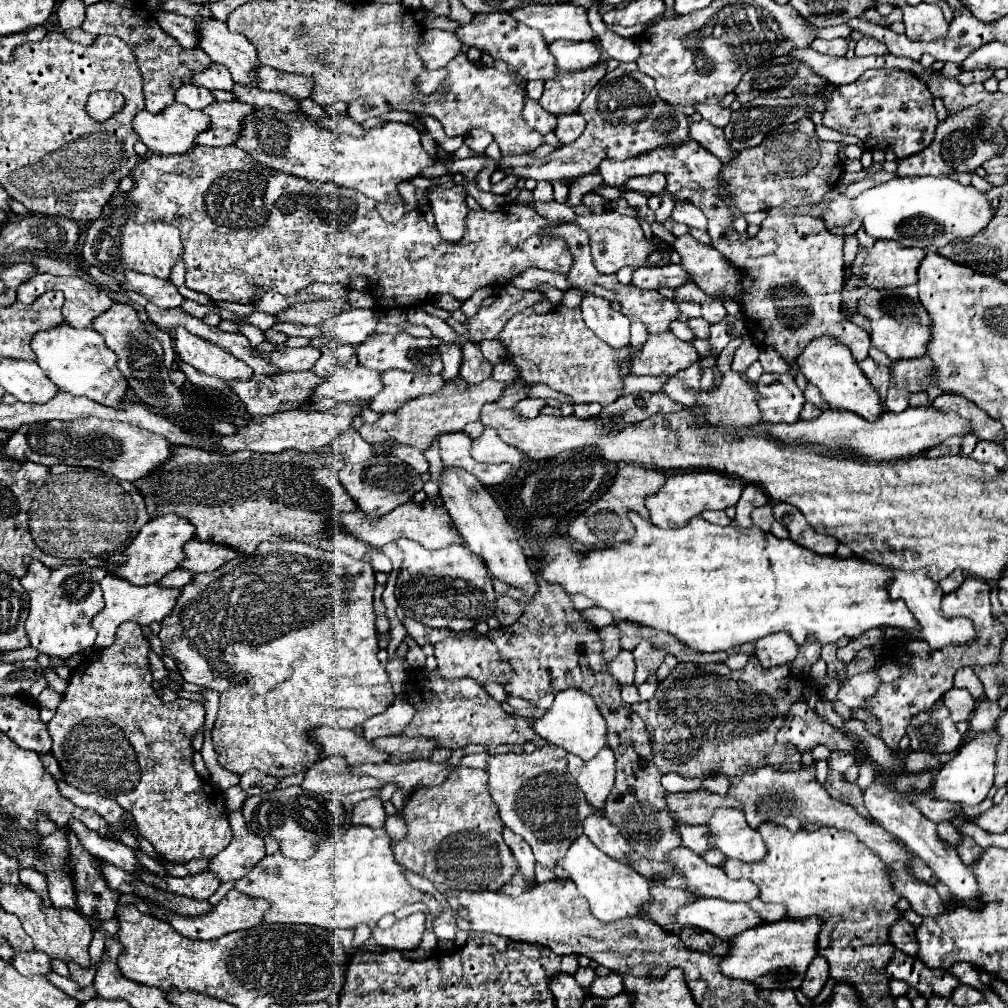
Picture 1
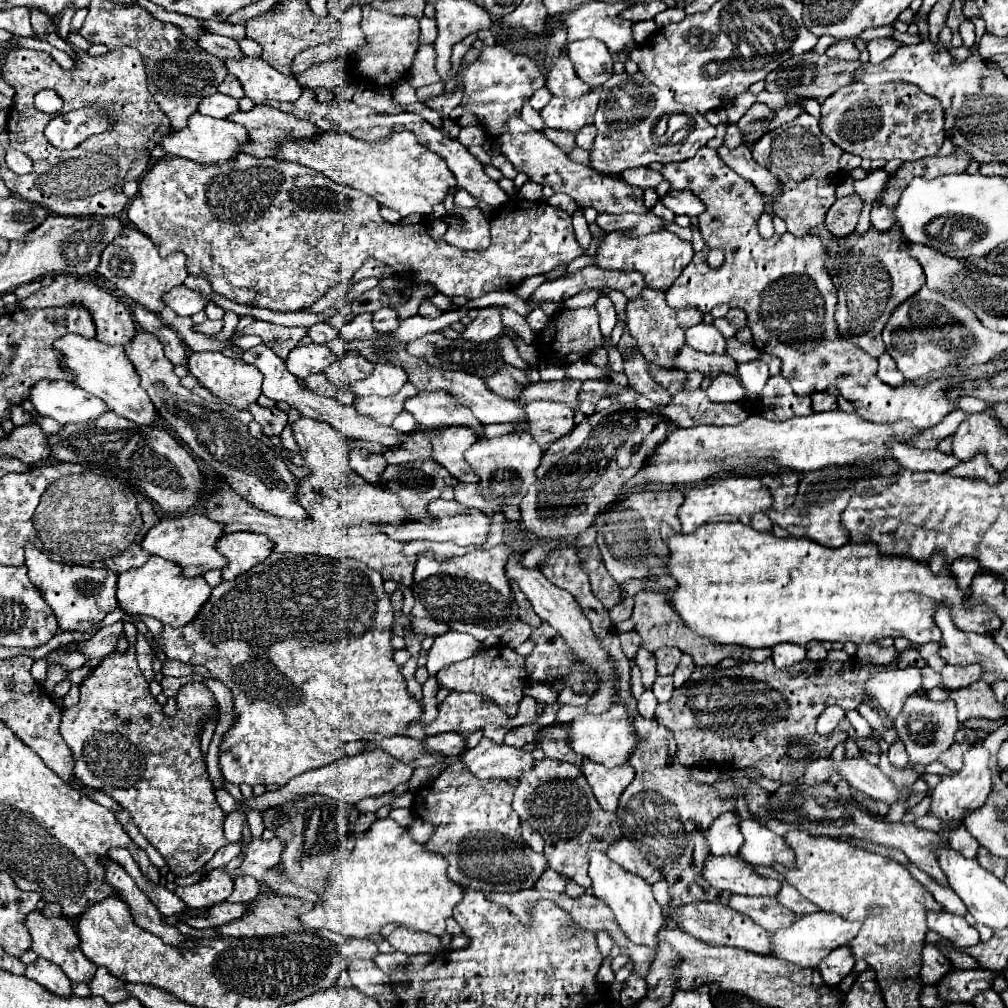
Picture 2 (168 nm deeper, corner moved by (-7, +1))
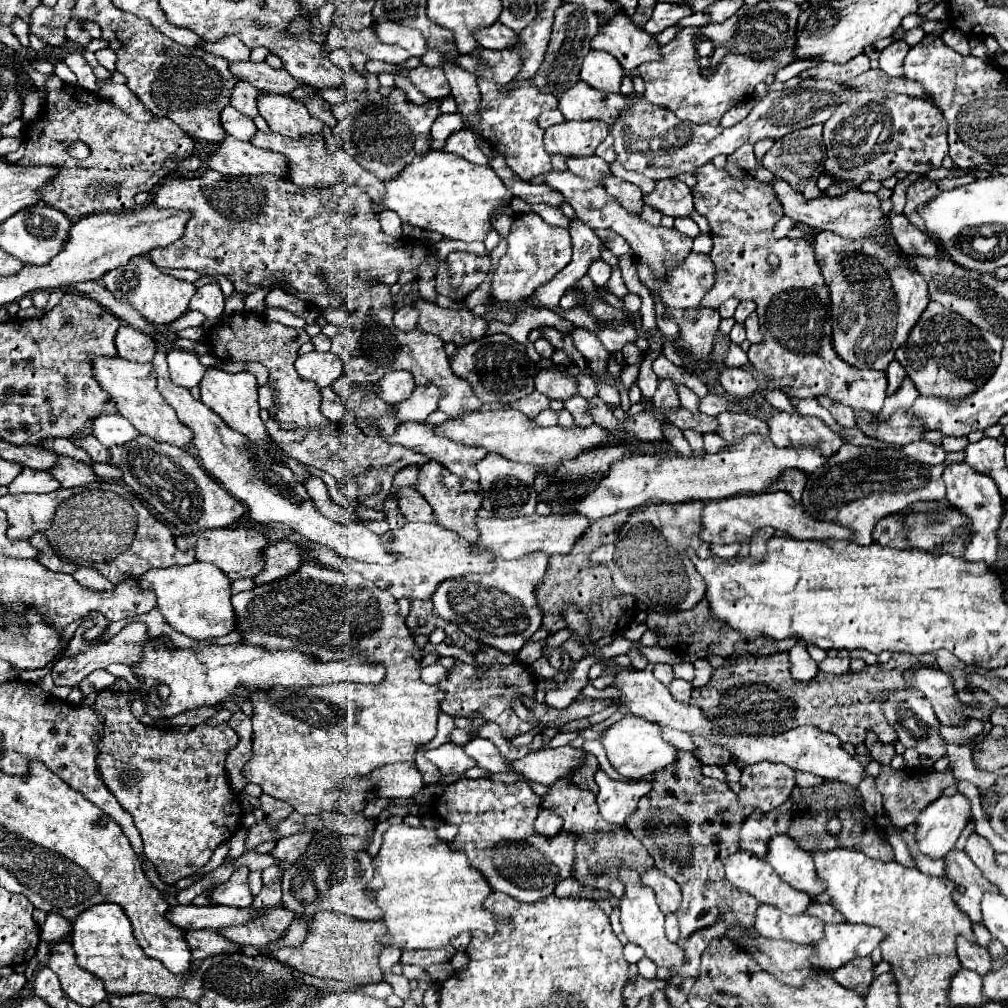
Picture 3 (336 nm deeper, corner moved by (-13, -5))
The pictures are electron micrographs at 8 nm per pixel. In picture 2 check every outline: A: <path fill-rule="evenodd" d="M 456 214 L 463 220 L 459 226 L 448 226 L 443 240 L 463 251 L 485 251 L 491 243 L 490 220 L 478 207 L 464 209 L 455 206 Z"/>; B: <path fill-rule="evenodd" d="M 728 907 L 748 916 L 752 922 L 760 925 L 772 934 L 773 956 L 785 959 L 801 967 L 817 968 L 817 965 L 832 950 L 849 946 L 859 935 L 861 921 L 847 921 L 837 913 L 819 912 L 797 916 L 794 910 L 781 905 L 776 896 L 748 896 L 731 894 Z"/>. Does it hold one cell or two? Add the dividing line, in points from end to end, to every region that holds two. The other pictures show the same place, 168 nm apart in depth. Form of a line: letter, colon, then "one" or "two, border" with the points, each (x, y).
A: one
B: two, border (798, 917), (791, 925), (776, 930), (772, 934)

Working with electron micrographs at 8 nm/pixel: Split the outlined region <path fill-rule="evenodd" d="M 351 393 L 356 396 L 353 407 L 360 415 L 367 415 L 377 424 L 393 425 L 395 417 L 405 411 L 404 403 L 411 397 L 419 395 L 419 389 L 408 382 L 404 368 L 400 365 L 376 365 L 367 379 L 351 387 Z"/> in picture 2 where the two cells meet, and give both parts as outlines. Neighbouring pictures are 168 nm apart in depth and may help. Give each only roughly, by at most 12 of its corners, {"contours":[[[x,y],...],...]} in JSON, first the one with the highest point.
{"contours":[[[376,365],[351,387],[356,398],[396,395],[407,382],[400,365]],[[407,382],[389,397],[358,397],[353,407],[377,424],[393,425],[419,389]]]}

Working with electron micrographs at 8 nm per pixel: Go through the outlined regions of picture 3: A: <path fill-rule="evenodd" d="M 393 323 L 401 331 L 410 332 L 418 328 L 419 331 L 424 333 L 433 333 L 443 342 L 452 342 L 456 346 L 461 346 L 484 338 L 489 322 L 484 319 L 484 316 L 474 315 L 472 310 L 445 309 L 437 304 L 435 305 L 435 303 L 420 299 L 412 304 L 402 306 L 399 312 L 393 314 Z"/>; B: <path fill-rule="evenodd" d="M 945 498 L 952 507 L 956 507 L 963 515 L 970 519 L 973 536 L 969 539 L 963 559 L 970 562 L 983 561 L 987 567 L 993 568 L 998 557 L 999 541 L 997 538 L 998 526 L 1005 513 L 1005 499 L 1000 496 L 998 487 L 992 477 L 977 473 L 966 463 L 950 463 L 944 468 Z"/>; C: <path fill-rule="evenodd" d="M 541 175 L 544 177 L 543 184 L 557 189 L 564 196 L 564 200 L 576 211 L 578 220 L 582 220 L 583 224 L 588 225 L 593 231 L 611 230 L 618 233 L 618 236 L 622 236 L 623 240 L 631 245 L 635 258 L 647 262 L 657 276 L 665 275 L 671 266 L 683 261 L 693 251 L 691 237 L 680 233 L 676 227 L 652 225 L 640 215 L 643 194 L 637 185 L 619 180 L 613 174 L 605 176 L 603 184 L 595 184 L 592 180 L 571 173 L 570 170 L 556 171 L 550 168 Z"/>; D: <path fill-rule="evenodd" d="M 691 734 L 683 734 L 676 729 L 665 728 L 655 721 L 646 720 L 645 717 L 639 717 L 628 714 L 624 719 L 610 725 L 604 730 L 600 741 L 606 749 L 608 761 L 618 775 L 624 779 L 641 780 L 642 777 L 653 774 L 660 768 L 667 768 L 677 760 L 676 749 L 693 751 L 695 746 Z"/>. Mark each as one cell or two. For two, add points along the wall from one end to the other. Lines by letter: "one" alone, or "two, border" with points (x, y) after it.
A: two, border (412, 303), (412, 307), (417, 312), (415, 324), (417, 327)
B: one
C: two, border (603, 184), (624, 206), (629, 210), (639, 213)
D: two, border (661, 726), (661, 736), (675, 749)

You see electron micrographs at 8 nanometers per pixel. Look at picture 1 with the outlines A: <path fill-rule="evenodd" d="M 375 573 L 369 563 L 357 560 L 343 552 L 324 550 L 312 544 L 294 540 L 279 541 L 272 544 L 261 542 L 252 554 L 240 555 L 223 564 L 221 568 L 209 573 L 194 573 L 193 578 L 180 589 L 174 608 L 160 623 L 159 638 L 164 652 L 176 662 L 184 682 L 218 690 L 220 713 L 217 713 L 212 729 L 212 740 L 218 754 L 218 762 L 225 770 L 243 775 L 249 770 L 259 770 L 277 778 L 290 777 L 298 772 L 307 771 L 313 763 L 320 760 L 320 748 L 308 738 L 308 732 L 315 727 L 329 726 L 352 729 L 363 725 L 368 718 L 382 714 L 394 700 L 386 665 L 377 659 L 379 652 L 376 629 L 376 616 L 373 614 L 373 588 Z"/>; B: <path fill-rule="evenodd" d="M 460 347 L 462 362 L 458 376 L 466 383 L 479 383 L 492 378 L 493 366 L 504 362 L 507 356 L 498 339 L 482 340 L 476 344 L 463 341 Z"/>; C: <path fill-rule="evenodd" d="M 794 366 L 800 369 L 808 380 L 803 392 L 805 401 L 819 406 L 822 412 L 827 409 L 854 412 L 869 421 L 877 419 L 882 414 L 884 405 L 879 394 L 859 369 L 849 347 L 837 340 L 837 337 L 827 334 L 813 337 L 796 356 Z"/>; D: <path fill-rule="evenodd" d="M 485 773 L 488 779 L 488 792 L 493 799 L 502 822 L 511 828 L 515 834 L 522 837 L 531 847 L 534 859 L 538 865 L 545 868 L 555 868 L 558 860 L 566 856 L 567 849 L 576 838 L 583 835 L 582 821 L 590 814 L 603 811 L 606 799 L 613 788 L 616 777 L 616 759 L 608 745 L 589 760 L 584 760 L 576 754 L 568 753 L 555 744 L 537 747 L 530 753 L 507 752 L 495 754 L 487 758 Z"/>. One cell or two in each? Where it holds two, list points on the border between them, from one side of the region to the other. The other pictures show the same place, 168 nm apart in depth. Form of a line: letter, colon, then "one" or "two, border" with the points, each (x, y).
A: one
B: two, border (478, 343), (482, 355), (493, 365)
C: two, border (808, 382), (818, 389), (822, 399), (829, 408)
D: two, border (568, 753), (565, 756), (566, 767), (584, 794), (584, 798), (597, 812)

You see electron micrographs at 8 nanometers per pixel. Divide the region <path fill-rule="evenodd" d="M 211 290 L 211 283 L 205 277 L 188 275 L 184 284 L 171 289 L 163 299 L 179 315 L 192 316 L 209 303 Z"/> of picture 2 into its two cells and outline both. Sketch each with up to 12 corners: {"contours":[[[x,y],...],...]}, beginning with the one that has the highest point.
{"contours":[[[188,275],[183,285],[210,299],[212,286],[205,277]],[[183,284],[163,299],[183,316],[202,311],[210,300]]]}

